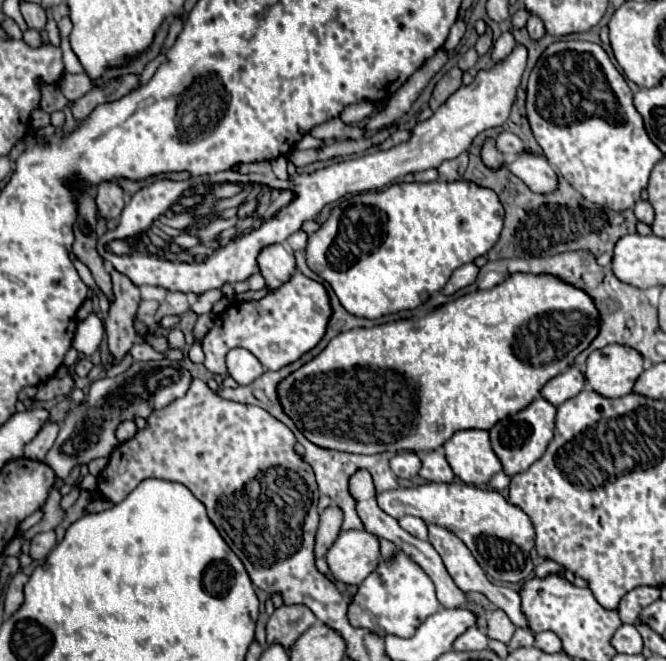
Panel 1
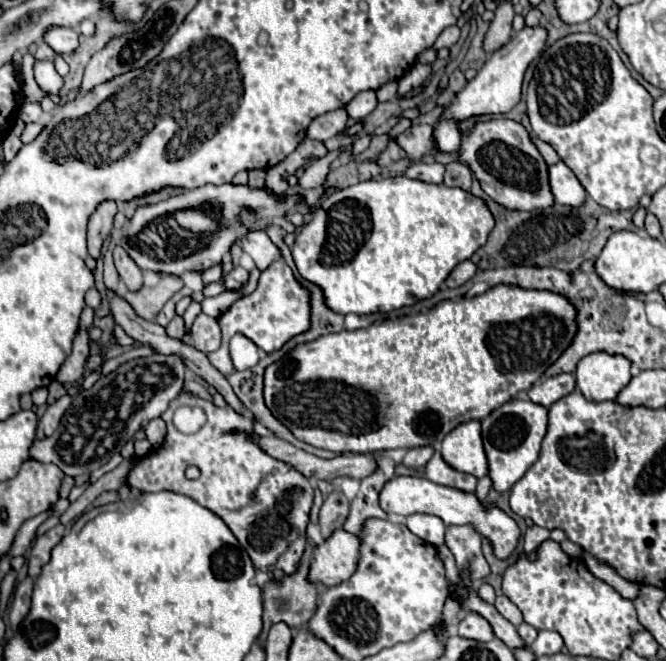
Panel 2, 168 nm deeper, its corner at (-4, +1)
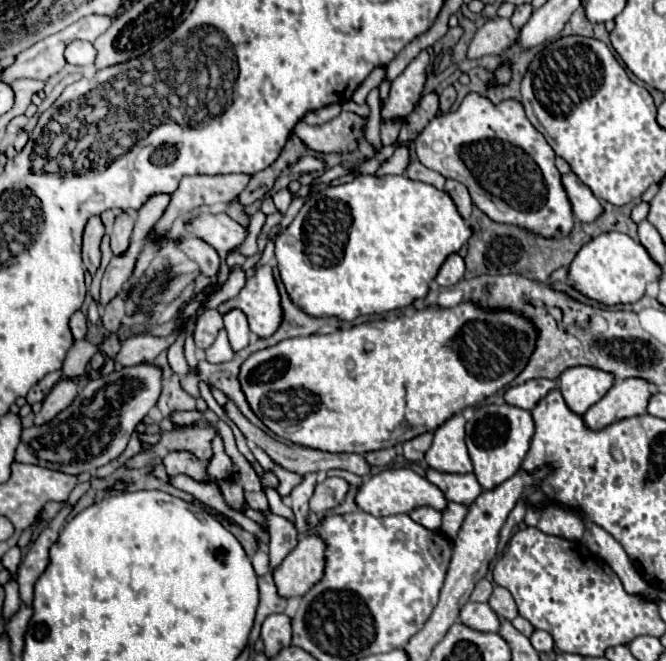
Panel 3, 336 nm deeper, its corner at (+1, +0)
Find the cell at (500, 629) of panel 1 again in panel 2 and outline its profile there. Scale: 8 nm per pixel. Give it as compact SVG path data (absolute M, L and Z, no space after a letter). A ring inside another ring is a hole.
M503 594L503 596L497 596L497 600L495 600L495 608L511 622L511 624L515 624L515 626L519 626L521 622L523 622L523 614L521 614L521 610Z

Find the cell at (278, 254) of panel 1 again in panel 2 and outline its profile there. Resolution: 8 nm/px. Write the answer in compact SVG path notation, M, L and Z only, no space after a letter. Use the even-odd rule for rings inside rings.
M249 230L249 234L245 238L239 240L243 252L247 252L259 270L265 270L271 262L281 260L279 250L275 248L275 244L269 240L269 236L263 230Z

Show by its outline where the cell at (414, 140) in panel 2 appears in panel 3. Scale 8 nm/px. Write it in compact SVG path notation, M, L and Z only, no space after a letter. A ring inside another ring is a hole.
M470 93L458 111L436 115L412 141L414 153L428 169L464 183L472 201L498 223L528 227L538 235L568 235L574 219L568 197L554 165L554 151L528 123L518 101L492 105L486 97Z

